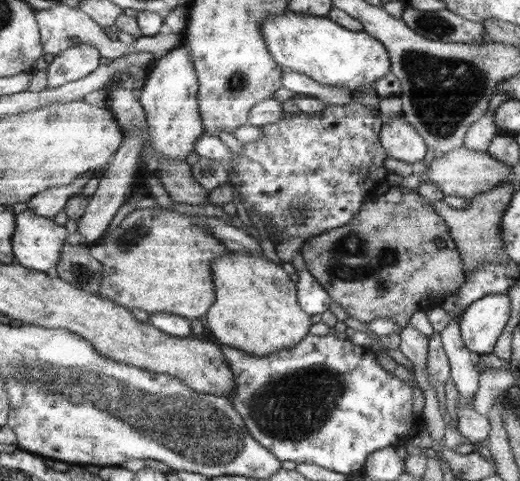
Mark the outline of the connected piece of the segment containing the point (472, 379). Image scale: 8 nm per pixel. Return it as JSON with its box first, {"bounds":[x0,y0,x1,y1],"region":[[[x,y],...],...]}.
{"bounds":[440,316,482,396],"region":[[[451,316],[450,324],[440,332],[442,346],[451,366],[450,376],[461,396],[475,396],[482,372],[475,363],[479,356],[468,351],[460,333],[459,323]]]}

